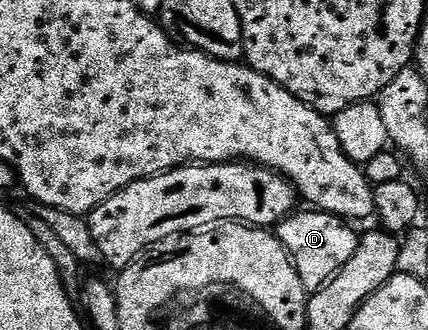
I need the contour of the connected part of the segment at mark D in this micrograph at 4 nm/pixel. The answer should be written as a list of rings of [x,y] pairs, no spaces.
[[[294,211],[276,226],[277,237],[293,259],[293,266],[299,271],[299,279],[303,279],[303,287],[316,291],[326,285],[355,255],[355,247],[359,236],[358,230],[350,222],[320,211],[301,213]]]

